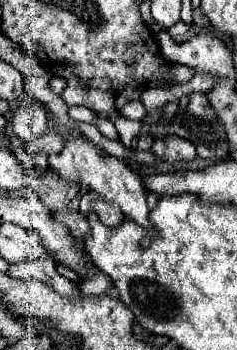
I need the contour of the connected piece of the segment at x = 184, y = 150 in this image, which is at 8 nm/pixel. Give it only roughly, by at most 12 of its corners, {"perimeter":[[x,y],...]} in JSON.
{"perimeter":[[158,137],[152,153],[168,163],[192,161],[196,149],[190,141]]}

